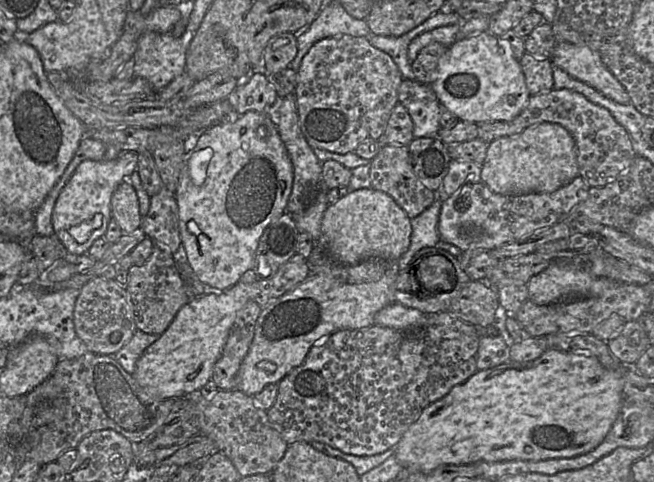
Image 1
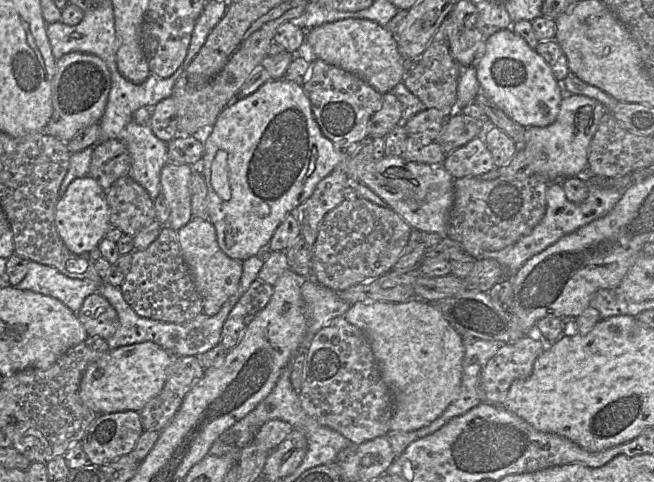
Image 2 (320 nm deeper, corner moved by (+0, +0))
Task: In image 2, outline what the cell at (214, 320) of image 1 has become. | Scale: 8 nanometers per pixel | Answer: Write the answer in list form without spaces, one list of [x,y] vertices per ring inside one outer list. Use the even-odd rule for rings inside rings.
[[[152,341],[134,343],[110,349],[89,364],[80,383],[82,403],[99,415],[138,411],[160,394],[175,357]]]

